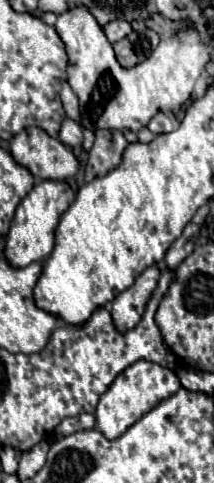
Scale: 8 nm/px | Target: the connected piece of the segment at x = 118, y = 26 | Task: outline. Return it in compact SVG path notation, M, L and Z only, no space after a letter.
M113 20L113 22L105 24L103 30L105 30L105 36L107 36L109 42L117 42L117 40L125 38L131 32L131 26L127 22L123 22L123 20Z

